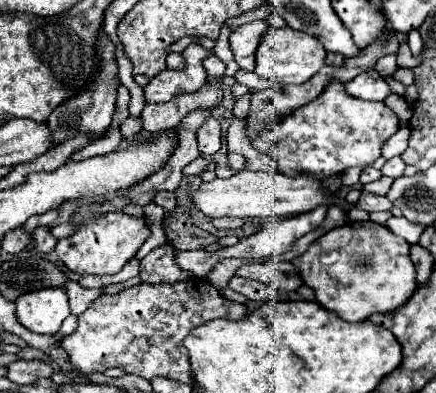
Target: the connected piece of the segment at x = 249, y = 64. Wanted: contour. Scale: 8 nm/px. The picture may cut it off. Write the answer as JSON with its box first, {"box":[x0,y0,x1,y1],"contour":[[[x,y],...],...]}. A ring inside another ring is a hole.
{"box":[230,21,268,71],"contour":[[[254,21],[254,23],[246,23],[240,29],[230,33],[230,49],[234,53],[234,61],[240,65],[240,69],[254,71],[258,41],[266,33],[266,29],[268,29],[266,21]]]}

